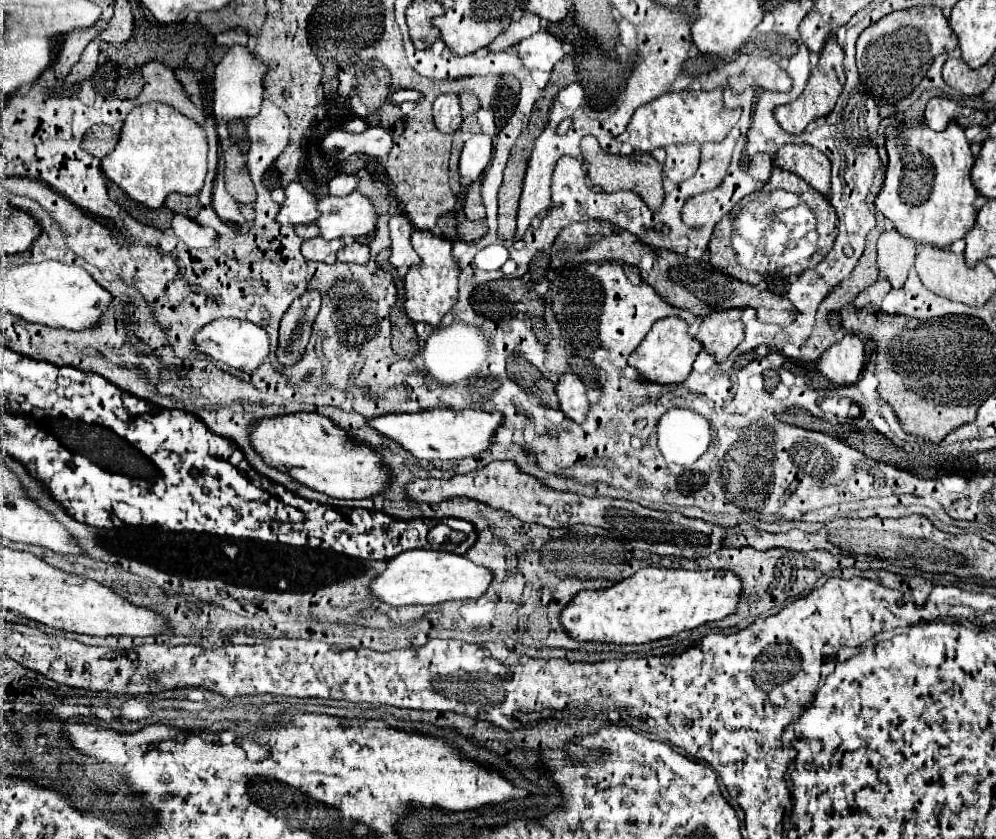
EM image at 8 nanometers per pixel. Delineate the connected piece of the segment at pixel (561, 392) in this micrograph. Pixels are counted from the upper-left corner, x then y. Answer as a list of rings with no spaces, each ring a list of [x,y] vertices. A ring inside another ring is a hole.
[[[572,372],[562,374],[556,384],[556,394],[560,400],[560,410],[566,414],[566,418],[572,418],[574,422],[584,422],[590,404],[582,380]]]

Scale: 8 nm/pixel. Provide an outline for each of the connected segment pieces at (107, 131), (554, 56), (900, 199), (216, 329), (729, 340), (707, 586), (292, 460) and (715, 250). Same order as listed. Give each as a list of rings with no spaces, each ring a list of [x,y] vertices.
[[[96,124],[86,132],[82,140],[82,148],[96,158],[104,158],[114,150],[116,142],[118,142],[118,130],[114,126]]]
[[[540,30],[518,44],[518,54],[528,70],[550,72],[564,58],[566,52],[560,38],[556,38],[548,30]]]
[[[904,120],[902,124],[886,126],[884,134],[888,166],[874,206],[892,220],[902,236],[908,236],[914,242],[948,248],[954,240],[964,238],[978,214],[974,208],[978,190],[970,180],[974,156],[964,128],[950,122],[946,130],[934,132],[924,120]]]
[[[218,318],[210,324],[206,324],[198,334],[196,334],[196,346],[198,350],[218,362],[224,362],[232,368],[238,368],[242,372],[254,372],[270,354],[270,338],[264,328],[246,322],[246,320],[228,320],[228,318]]]
[[[732,308],[732,310],[712,312],[702,320],[696,338],[702,342],[708,354],[716,356],[718,362],[724,362],[744,338],[744,324],[740,318],[742,318],[742,308]]]
[[[644,568],[612,588],[580,590],[558,614],[558,620],[568,638],[576,642],[646,644],[726,618],[736,610],[740,588],[742,584],[732,572]]]
[[[286,414],[256,422],[250,434],[254,450],[274,468],[288,472],[304,486],[334,498],[370,498],[390,488],[392,470],[382,454],[368,444],[354,442],[350,434],[320,414]]]
[[[726,216],[716,224],[714,234],[710,238],[710,262],[712,262],[712,266],[742,280],[742,282],[758,284],[762,280],[762,274],[756,274],[756,272],[750,272],[750,270],[744,270],[738,266],[736,254],[734,254],[732,244],[730,244],[730,232],[732,232],[732,220]]]

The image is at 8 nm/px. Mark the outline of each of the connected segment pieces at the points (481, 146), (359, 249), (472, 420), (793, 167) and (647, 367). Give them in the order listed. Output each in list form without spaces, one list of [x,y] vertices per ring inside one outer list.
[[[488,134],[470,136],[460,154],[460,176],[468,176],[472,180],[480,178],[490,160],[492,160],[492,136]]]
[[[350,242],[346,246],[354,246],[354,248],[344,248],[342,252],[346,252],[348,258],[358,258],[358,264],[366,264],[370,258],[370,246],[368,244],[360,244],[360,242]]]
[[[422,410],[412,414],[384,414],[370,424],[386,434],[388,438],[402,444],[408,452],[422,460],[458,460],[466,456],[476,456],[492,446],[492,438],[502,424],[500,412],[484,412],[484,410]]]
[[[784,144],[774,156],[774,164],[798,174],[820,194],[830,190],[830,160],[810,144]]]
[[[668,316],[652,326],[652,330],[646,334],[642,344],[630,354],[628,364],[634,366],[640,372],[640,376],[650,382],[676,384],[684,382],[690,376],[692,364],[700,350],[702,350],[700,342],[688,334],[688,324],[678,316]]]

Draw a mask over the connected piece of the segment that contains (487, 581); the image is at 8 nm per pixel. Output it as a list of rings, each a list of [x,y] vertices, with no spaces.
[[[408,550],[388,560],[388,568],[370,584],[374,596],[392,606],[440,604],[446,600],[480,598],[492,584],[492,570],[476,566],[466,556],[444,550]]]

